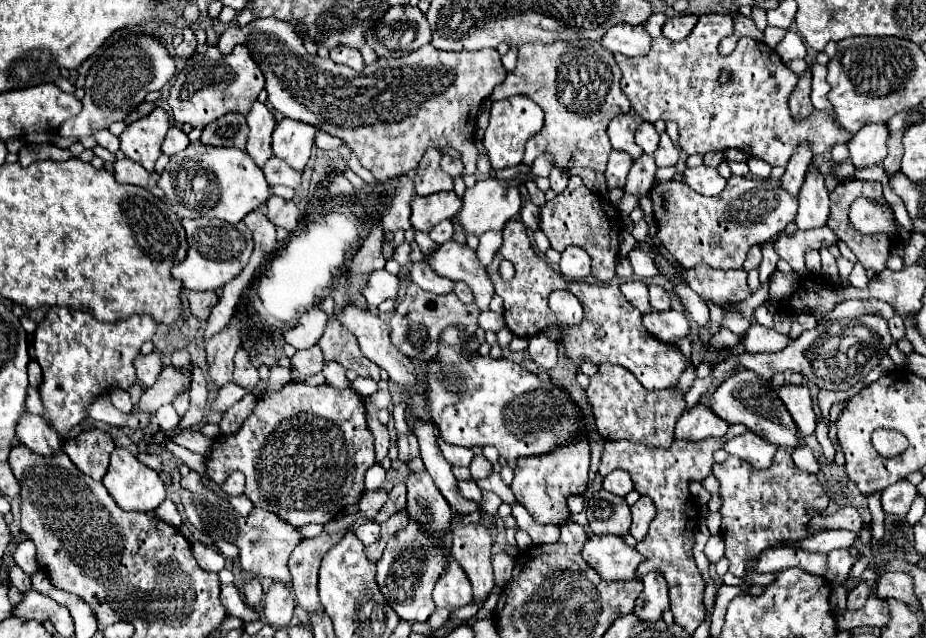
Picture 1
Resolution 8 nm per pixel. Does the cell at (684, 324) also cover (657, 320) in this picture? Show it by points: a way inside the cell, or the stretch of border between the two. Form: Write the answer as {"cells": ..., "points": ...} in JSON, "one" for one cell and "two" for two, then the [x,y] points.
{"cells":"one","points":[[671,329]]}

